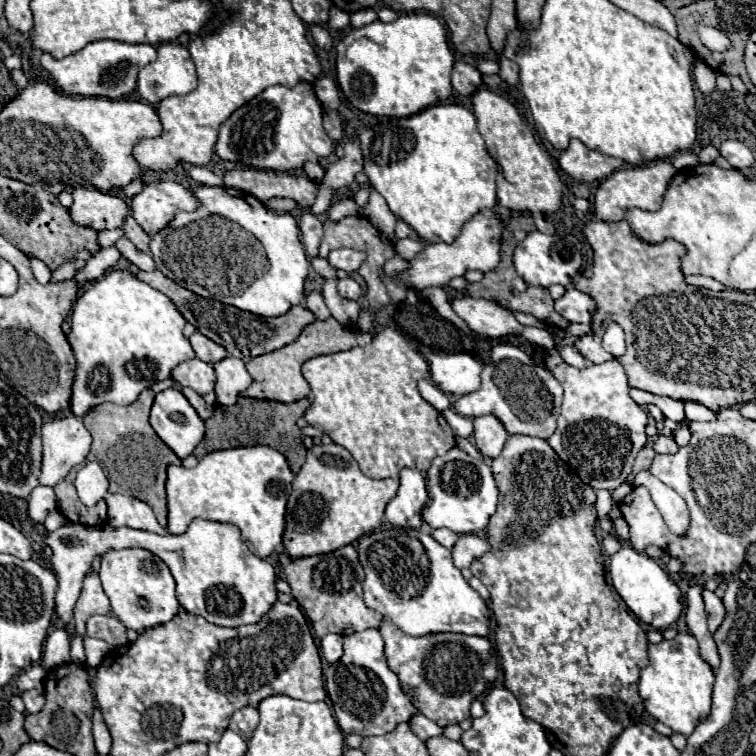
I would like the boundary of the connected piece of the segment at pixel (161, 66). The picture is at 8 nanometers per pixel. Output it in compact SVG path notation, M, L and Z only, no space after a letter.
M178 42L160 44L158 58L140 68L138 74L138 94L150 104L158 104L174 94L188 94L196 84L198 78L190 52Z

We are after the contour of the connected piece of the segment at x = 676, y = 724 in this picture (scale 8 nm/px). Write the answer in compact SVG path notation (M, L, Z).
M680 632L674 640L662 640L658 644L650 644L648 660L650 660L650 664L648 664L648 668L644 668L640 672L640 684L638 684L646 712L650 716L654 716L658 722L664 722L666 726L670 726L674 732L690 736L694 732L696 724L700 724L700 720L704 720L704 716L708 716L708 712L712 708L714 668L706 660L702 660L696 638L692 634L684 634L684 632Z

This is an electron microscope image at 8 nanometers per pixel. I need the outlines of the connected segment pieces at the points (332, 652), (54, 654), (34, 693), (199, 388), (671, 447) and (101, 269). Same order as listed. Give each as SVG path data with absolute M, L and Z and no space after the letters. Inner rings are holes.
M326 634L320 642L322 646L322 654L328 662L336 662L342 656L342 636L340 634Z
M54 628L44 644L42 666L46 670L54 670L70 662L70 634L66 628Z
M26 690L26 692L22 694L22 700L24 700L24 704L26 704L26 712L28 712L28 714L36 714L36 712L40 712L42 706L44 706L44 694L42 694L40 690Z
M192 358L192 360L186 360L186 362L178 364L172 372L172 378L176 380L176 384L190 386L200 396L204 396L204 394L214 390L216 372L214 372L212 364L202 362L200 358Z
M658 436L652 444L652 448L658 452L658 454L672 454L672 452L678 452L678 444L674 442L674 438L668 438L668 436Z
M110 246L110 248L100 248L90 260L88 264L76 272L74 280L78 284L84 284L84 282L90 282L90 280L98 280L102 274L106 274L110 268L116 266L116 262L120 260L120 252Z

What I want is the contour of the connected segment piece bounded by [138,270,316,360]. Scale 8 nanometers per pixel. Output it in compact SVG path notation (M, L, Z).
M154 270L154 272L138 272L138 278L148 282L152 288L160 290L162 294L166 294L178 306L182 316L190 324L196 326L198 332L202 332L204 336L208 336L216 344L224 346L232 356L236 356L240 360L250 360L250 358L274 352L274 350L294 342L300 336L300 332L308 324L312 324L316 320L316 316L312 316L312 312L308 312L308 308L304 304L298 304L296 308L290 308L284 316L264 318L264 316L256 316L252 312L232 308L228 304L220 304L218 300L208 300L208 298L202 298L202 296L196 296L194 292L188 292L186 288L180 288L174 280L166 278L158 270Z

